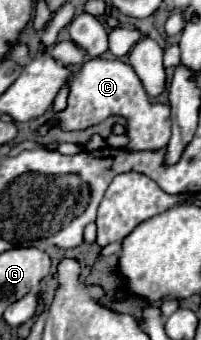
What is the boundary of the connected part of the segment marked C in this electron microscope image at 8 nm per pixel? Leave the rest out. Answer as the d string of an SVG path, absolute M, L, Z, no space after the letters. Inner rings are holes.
M92 58L82 64L80 72L74 76L68 96L68 108L58 114L58 118L50 118L38 128L38 134L44 136L50 128L60 124L64 130L80 130L92 124L106 120L108 116L122 116L128 122L128 138L126 150L132 152L140 150L162 150L170 140L170 106L166 104L152 104L148 94L132 70L130 64L122 64L122 60L106 60L106 58Z

